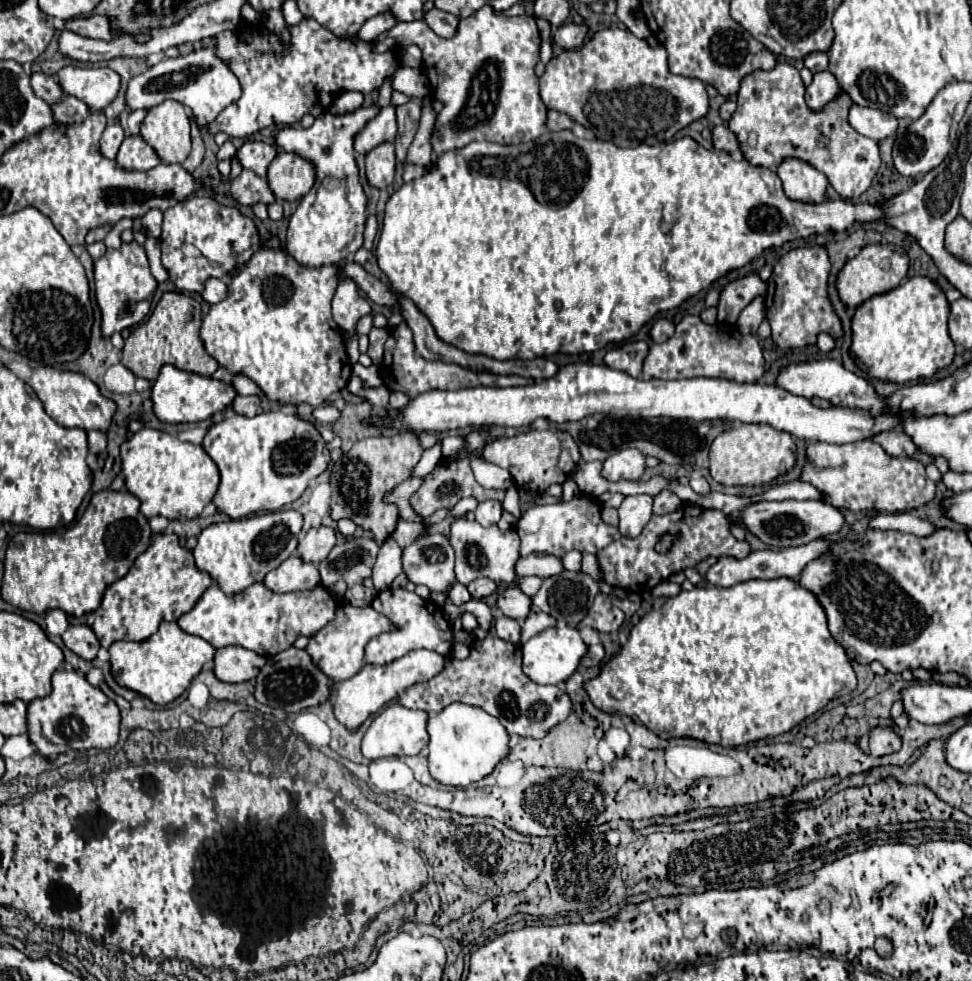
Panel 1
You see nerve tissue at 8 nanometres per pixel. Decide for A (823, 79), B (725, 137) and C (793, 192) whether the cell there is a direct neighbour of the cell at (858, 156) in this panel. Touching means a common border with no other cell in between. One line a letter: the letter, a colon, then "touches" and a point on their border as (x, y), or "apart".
A: touches (823, 107)
B: touches (734, 135)
C: touches (808, 163)

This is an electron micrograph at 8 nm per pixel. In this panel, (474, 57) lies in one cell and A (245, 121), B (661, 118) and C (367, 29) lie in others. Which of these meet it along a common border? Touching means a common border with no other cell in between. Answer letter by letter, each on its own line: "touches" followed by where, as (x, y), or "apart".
A: touches (381, 51)
B: touches (540, 96)
C: touches (383, 31)

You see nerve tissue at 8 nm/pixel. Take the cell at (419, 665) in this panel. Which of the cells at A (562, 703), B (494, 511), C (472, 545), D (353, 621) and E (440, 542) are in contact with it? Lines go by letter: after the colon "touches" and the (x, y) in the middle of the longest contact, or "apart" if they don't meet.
A: touches (425, 679)
B: apart
C: apart
D: touches (353, 675)
E: apart

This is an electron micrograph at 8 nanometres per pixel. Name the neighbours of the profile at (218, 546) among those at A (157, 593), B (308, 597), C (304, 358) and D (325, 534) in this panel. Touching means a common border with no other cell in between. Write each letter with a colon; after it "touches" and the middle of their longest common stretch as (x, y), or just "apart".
A: touches (201, 569)
B: touches (235, 593)
C: apart
D: touches (297, 543)

